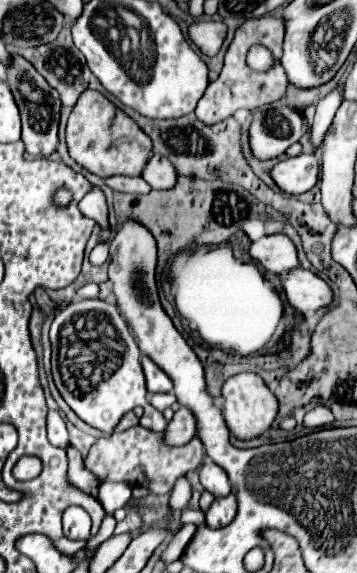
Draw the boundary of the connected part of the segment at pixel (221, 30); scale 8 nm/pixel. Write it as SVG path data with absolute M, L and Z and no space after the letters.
M198 20L190 26L188 34L202 54L216 56L226 38L226 24L220 20Z

